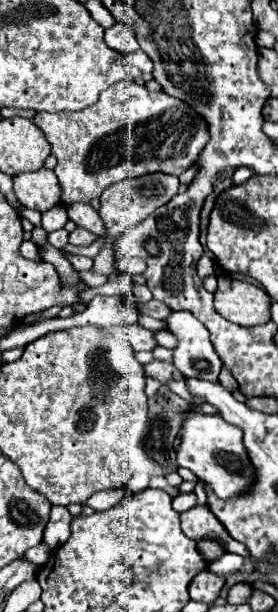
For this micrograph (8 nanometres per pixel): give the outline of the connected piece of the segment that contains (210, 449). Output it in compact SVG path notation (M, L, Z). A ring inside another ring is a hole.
M189 409L183 413L179 437L181 443L177 445L177 463L193 471L201 481L209 483L221 499L241 495L251 487L255 479L255 469L241 443L239 427L227 423L225 419L221 419L221 415L205 415L201 411Z

